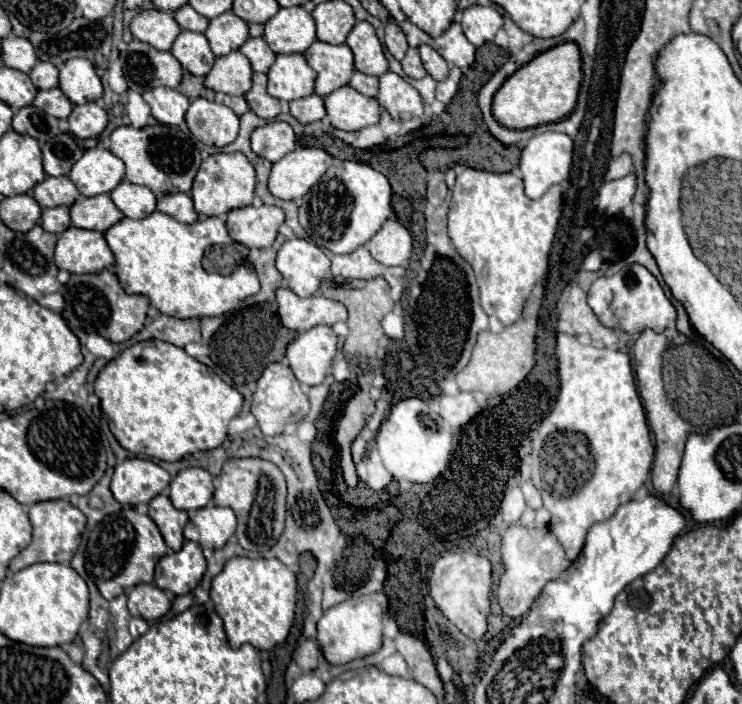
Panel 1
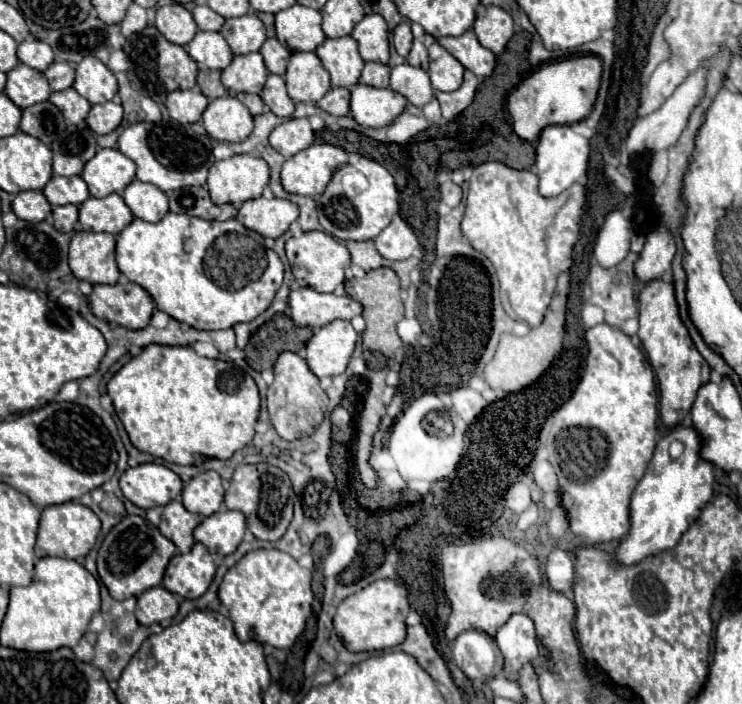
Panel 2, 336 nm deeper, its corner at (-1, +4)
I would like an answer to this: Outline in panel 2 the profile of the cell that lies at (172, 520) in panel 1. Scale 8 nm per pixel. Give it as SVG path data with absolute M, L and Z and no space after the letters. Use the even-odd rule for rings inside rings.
M172 500L170 504L164 506L162 512L162 522L160 522L160 532L164 536L168 536L168 540L172 540L178 548L178 552L188 552L188 548L192 548L194 538L192 538L192 530L200 524L200 516L188 512L180 500Z

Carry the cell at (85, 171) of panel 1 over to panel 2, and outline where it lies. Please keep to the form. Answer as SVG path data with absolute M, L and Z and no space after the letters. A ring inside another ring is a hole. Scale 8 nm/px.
M100 148L92 160L86 162L82 178L96 198L112 192L120 194L134 180L136 164L116 148Z

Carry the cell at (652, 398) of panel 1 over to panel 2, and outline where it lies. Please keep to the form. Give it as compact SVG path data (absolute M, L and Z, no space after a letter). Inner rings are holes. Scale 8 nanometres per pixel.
M654 280L644 286L644 290L638 294L640 302L640 330L638 338L642 340L642 346L648 354L648 360L654 368L654 374L658 378L660 388L660 418L662 424L668 428L674 428L682 424L684 416L690 412L696 394L702 386L702 372L706 368L706 360L696 350L686 326L680 320L674 288L668 280Z

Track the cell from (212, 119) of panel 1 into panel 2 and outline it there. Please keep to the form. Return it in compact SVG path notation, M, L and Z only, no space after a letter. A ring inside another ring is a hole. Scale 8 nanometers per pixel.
M236 96L212 100L202 114L202 122L206 132L222 142L242 142L254 128L252 114L236 100Z

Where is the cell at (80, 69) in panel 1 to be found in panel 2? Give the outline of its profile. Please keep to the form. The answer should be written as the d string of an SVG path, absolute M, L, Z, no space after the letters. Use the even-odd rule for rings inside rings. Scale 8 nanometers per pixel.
M86 56L76 66L74 88L80 96L84 96L90 104L102 104L116 96L118 84L116 76L94 56Z

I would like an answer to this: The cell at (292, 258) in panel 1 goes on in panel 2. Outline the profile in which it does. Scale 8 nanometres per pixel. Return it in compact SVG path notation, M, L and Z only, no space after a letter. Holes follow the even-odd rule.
M318 230L304 232L302 236L296 236L296 238L292 236L286 242L286 256L292 266L292 274L296 282L300 286L314 288L316 292L334 292L334 288L344 282L344 268L350 262L348 250L338 240L334 240L330 234L318 232Z

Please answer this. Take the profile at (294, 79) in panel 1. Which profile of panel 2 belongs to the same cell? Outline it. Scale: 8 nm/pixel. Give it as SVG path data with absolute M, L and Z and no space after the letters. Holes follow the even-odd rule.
M292 52L284 80L296 102L316 102L330 90L330 76L314 52Z

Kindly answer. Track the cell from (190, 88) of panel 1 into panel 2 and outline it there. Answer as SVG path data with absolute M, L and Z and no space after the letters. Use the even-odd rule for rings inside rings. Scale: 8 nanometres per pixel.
M200 70L196 82L198 82L200 92L202 92L208 100L214 100L214 98L220 98L220 96L228 94L226 88L224 88L222 82L220 82L220 70Z

